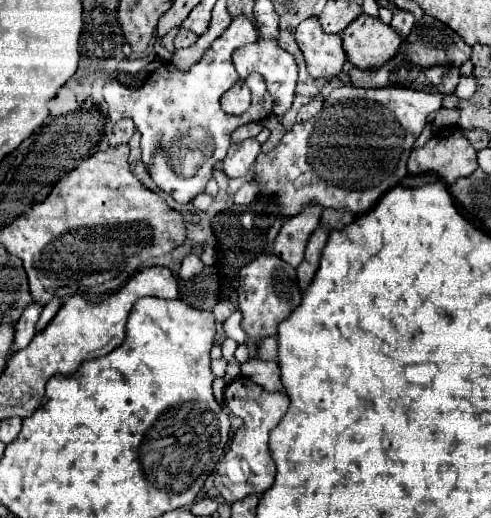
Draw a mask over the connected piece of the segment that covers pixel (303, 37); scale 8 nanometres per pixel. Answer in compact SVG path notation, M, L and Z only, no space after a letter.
M316 17L298 25L296 43L304 55L306 69L312 79L326 79L342 71L346 55L340 43L340 35L328 35L320 31Z

